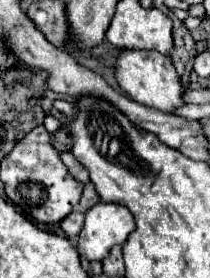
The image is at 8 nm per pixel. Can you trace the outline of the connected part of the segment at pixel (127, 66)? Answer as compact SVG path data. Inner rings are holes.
M125 49L119 59L117 59L117 81L121 85L121 89L137 103L145 105L145 107L153 107L159 109L163 113L173 113L175 109L179 109L181 105L185 105L183 95L185 95L185 87L181 83L179 73L175 71L171 59L167 55L161 55L157 51L137 51L137 49Z

